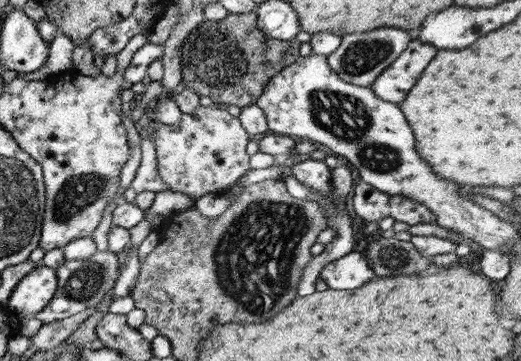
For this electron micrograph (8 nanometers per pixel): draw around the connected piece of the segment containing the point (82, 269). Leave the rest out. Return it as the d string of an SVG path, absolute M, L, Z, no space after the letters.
M110 250L96 251L92 257L86 259L65 261L56 271L58 285L56 295L44 311L38 312L34 317L43 324L49 324L74 316L92 306L98 308L104 296L115 287L114 282L120 276L118 266L120 266L118 255Z

